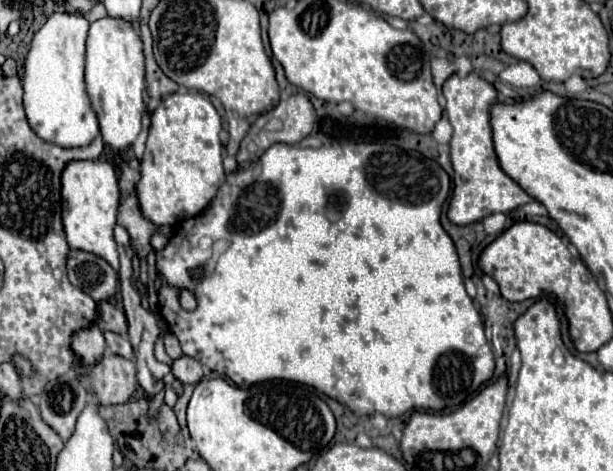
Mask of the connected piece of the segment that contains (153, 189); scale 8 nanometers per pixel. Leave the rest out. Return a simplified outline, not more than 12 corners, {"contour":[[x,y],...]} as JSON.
{"contour":[[199,93],[151,115],[137,195],[155,225],[225,181],[221,117]]}

